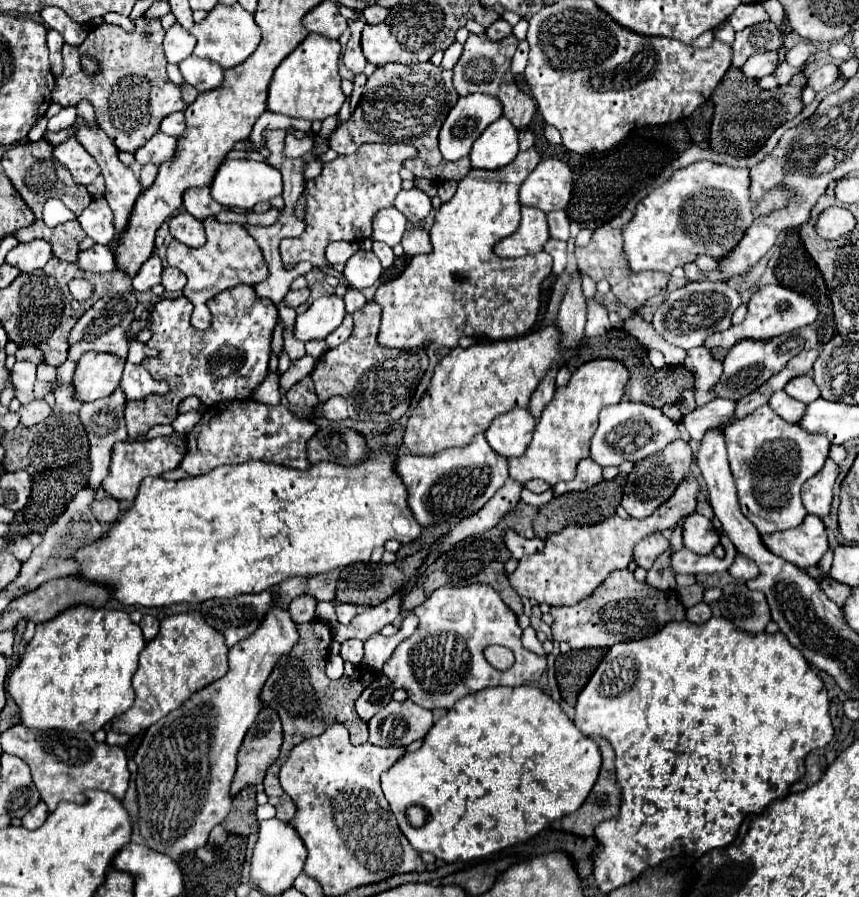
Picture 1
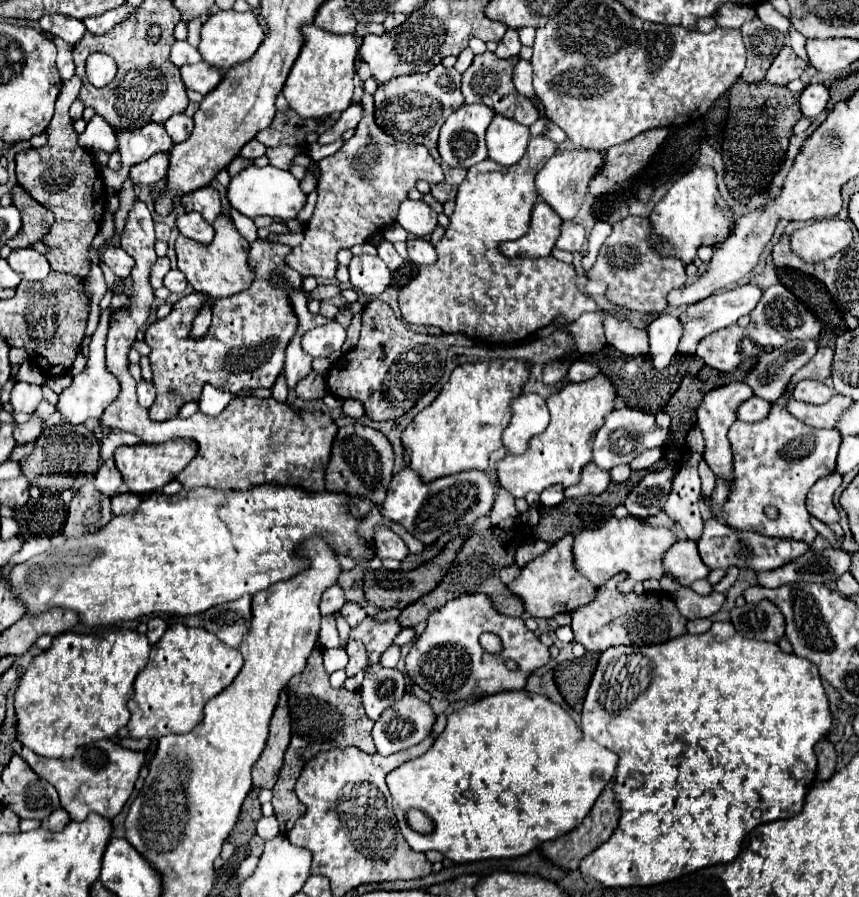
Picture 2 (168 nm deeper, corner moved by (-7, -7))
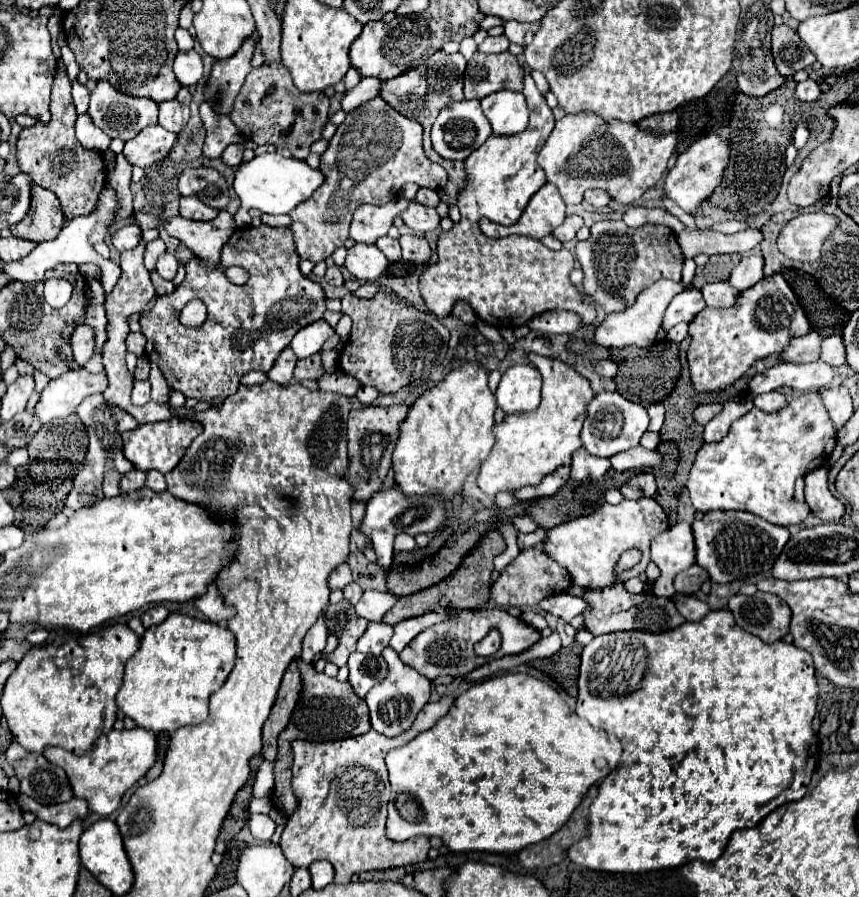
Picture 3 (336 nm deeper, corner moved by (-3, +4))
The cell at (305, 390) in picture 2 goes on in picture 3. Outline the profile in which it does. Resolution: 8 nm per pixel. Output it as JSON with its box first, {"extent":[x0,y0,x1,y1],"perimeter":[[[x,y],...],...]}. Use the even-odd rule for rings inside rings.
{"extent":[294,355,324,381],"perimeter":[[[312,355],[306,359],[300,359],[296,369],[294,369],[294,379],[296,381],[318,381],[324,375],[324,367],[320,363],[320,355]]]}

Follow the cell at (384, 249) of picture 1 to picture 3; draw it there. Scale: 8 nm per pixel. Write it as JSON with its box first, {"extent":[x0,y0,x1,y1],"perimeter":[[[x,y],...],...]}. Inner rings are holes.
{"extent":[376,235,400,261],"perimeter":[[[384,235],[384,237],[380,237],[380,239],[376,241],[376,247],[382,249],[382,253],[384,253],[390,261],[398,261],[398,259],[400,259],[400,245],[398,245],[398,239],[392,239],[392,237]]]}

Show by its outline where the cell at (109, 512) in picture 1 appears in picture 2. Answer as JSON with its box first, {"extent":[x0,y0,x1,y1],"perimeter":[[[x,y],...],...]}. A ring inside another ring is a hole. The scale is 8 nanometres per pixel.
{"extent":[112,492,142,514],"perimeter":[[[126,492],[126,494],[118,494],[112,498],[112,512],[118,514],[126,514],[138,508],[138,504],[142,502],[142,496],[136,496],[134,492]]]}

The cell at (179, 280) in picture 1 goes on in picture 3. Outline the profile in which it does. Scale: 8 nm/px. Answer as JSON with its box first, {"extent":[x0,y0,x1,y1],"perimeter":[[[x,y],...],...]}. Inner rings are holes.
{"extent":[156,253,178,279],"perimeter":[[[164,253],[164,255],[158,259],[158,263],[156,263],[156,271],[158,271],[160,277],[164,277],[164,279],[174,279],[176,269],[178,269],[178,261],[176,261],[176,257],[170,255],[170,253]]]}

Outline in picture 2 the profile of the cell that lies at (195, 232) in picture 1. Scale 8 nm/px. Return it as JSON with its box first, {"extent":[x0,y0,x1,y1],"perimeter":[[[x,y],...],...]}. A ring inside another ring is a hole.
{"extent":[176,212,214,244],"perimeter":[[[186,212],[186,214],[178,216],[176,226],[178,226],[180,234],[184,234],[184,236],[188,236],[192,240],[204,242],[204,244],[208,244],[214,238],[212,224],[208,224],[198,212],[190,212],[190,214]]]}

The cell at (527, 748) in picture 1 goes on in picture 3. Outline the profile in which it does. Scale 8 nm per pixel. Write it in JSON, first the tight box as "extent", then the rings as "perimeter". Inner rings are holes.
{"extent":[386,673,622,855],"perimeter":[[[506,673],[506,675],[498,675],[498,677],[492,677],[492,679],[480,681],[480,683],[472,685],[468,691],[464,691],[462,695],[458,695],[452,709],[432,729],[420,733],[408,745],[388,753],[386,767],[388,767],[388,773],[390,773],[390,785],[392,785],[392,797],[390,797],[390,805],[388,805],[388,837],[392,841],[404,841],[404,839],[412,839],[412,837],[418,837],[418,835],[440,837],[446,847],[450,847],[452,851],[458,851],[458,853],[460,851],[490,851],[490,853],[508,853],[508,855],[518,853],[526,845],[538,843],[542,839],[548,839],[552,833],[556,833],[568,821],[572,811],[580,805],[580,801],[584,799],[588,789],[594,783],[602,781],[612,769],[616,769],[616,765],[620,763],[620,755],[622,755],[622,745],[612,733],[600,731],[600,729],[592,727],[590,723],[578,719],[570,711],[570,707],[564,703],[564,699],[558,695],[558,691],[552,689],[550,685],[546,685],[544,681],[538,681],[538,679],[534,679],[530,675],[524,675],[524,673]],[[400,793],[406,793],[406,795],[414,797],[414,801],[418,803],[418,807],[422,811],[422,819],[406,821],[398,813],[396,797]]]}

